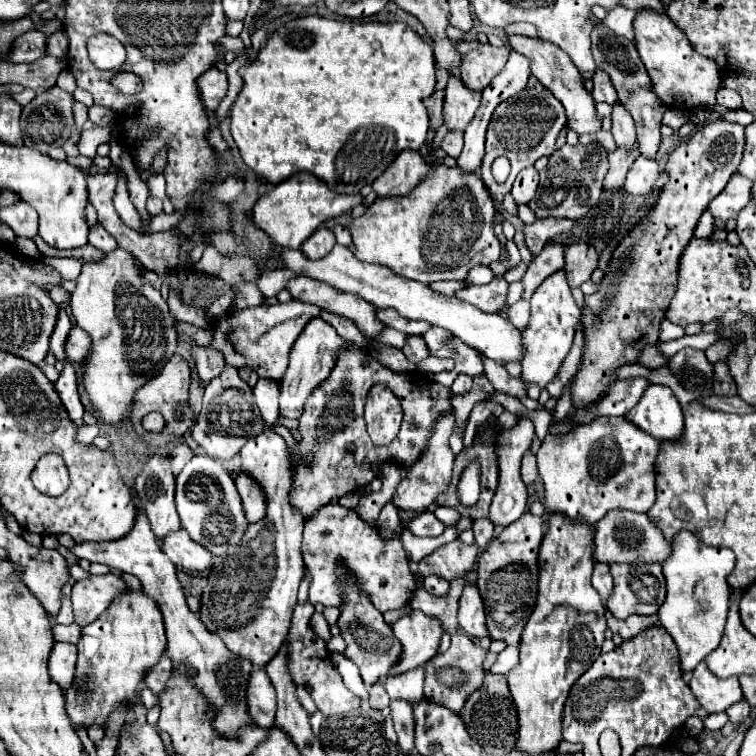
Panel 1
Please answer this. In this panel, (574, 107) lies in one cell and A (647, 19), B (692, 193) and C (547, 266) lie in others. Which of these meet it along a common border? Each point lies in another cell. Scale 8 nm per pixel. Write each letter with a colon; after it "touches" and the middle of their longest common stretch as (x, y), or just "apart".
A: apart
B: apart
C: apart

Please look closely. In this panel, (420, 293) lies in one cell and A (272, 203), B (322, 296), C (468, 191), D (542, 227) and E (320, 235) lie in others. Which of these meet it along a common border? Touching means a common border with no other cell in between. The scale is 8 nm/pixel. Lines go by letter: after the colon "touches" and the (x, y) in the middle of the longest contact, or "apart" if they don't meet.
A: touches (270, 236)
B: touches (340, 290)
C: touches (388, 268)
D: apart
E: touches (315, 259)

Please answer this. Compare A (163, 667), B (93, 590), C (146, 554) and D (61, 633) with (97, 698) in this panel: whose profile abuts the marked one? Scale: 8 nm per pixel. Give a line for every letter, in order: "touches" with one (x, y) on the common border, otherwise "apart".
A: touches (150, 667)
B: touches (106, 609)
C: touches (160, 612)
D: touches (80, 635)

